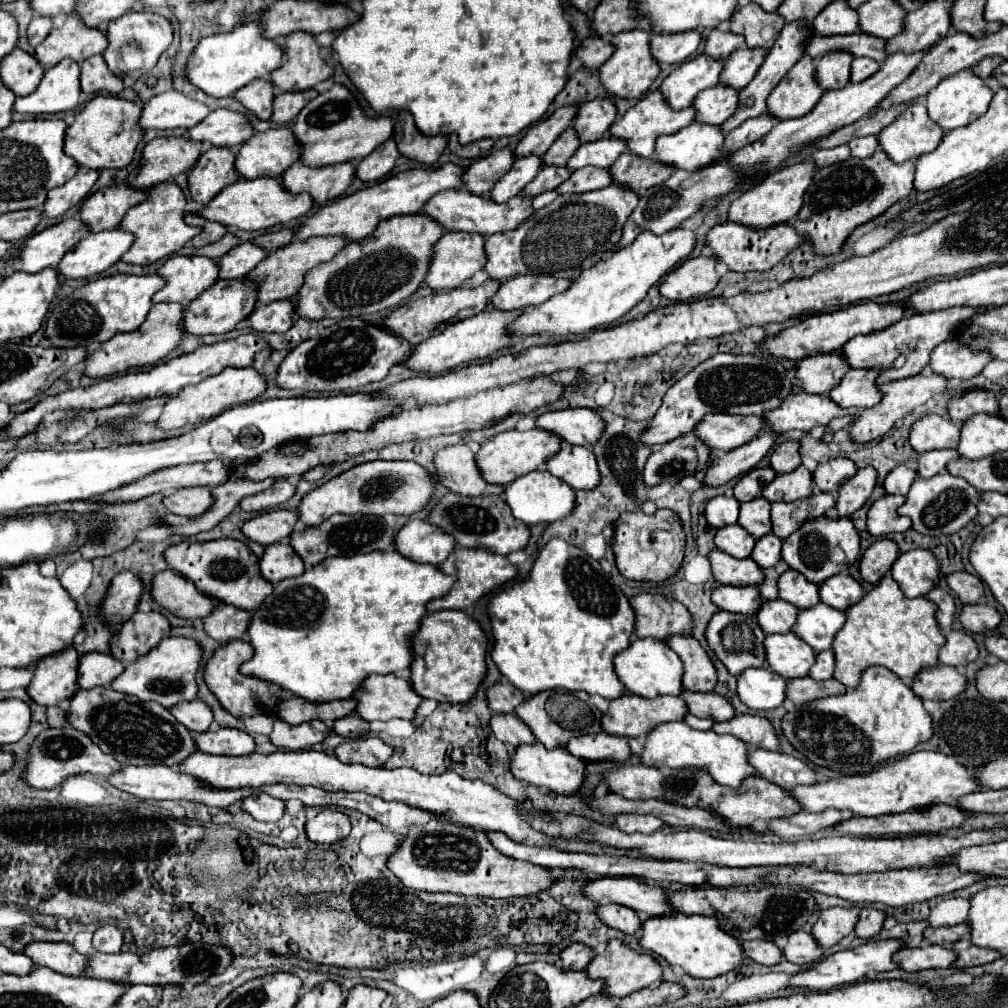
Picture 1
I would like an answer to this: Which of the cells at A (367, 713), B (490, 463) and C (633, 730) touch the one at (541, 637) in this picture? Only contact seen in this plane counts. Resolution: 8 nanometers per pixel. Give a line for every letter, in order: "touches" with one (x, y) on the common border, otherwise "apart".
A: apart
B: apart
C: touches (617, 697)

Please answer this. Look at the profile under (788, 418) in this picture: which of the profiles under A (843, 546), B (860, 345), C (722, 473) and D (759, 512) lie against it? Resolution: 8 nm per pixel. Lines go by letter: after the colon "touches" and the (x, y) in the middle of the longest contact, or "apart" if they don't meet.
A: apart
B: apart
C: touches (773, 431)
D: apart

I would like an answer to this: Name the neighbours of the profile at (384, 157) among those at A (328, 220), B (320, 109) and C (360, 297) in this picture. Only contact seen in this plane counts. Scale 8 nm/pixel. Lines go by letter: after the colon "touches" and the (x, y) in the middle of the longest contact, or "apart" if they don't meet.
A: touches (381, 178)
B: touches (374, 149)
C: apart

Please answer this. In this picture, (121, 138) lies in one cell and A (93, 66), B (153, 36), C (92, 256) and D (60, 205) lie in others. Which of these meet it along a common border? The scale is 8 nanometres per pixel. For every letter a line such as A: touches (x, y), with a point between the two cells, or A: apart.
A: touches (106, 94)
B: apart
C: apart
D: touches (89, 169)

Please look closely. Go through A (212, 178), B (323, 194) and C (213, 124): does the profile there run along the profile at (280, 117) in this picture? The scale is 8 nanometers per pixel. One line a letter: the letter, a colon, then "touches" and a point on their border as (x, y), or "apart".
A: apart
B: apart
C: apart

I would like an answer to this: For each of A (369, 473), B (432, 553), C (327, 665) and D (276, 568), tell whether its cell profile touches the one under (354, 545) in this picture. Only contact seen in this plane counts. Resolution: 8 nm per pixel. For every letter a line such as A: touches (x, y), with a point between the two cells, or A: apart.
A: touches (346, 514)
B: touches (395, 538)
C: touches (349, 555)
D: touches (298, 554)

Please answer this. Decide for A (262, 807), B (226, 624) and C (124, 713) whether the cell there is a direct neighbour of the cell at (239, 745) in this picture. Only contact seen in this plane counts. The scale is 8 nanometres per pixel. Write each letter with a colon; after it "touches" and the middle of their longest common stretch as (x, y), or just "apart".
A: apart
B: apart
C: touches (195, 742)

